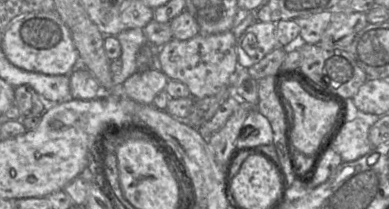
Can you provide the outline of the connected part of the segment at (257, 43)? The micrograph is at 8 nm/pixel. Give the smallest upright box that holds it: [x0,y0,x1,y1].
[236,21,278,69]

